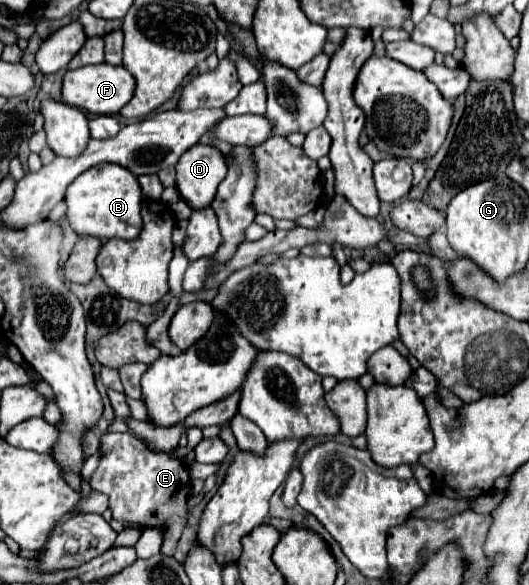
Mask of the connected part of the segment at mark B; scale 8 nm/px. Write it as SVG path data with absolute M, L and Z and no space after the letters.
M99 164L95 168L89 168L75 182L69 184L65 192L65 204L65 218L73 232L77 232L79 236L95 236L101 242L107 242L111 238L133 240L141 232L141 186L137 178L123 166Z

